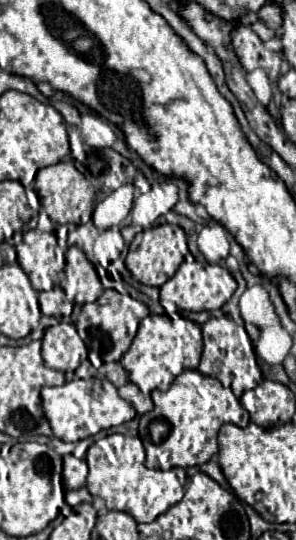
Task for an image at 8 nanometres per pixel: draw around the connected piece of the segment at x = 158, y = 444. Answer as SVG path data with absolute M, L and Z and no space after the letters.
M196 369L182 371L168 391L152 391L154 409L140 417L140 439L146 449L146 465L150 469L169 470L173 467L194 467L210 461L218 453L216 435L224 423L234 423L238 427L246 427L250 423L248 411L242 409L240 401L230 389L224 389L222 383L214 377L206 377Z

